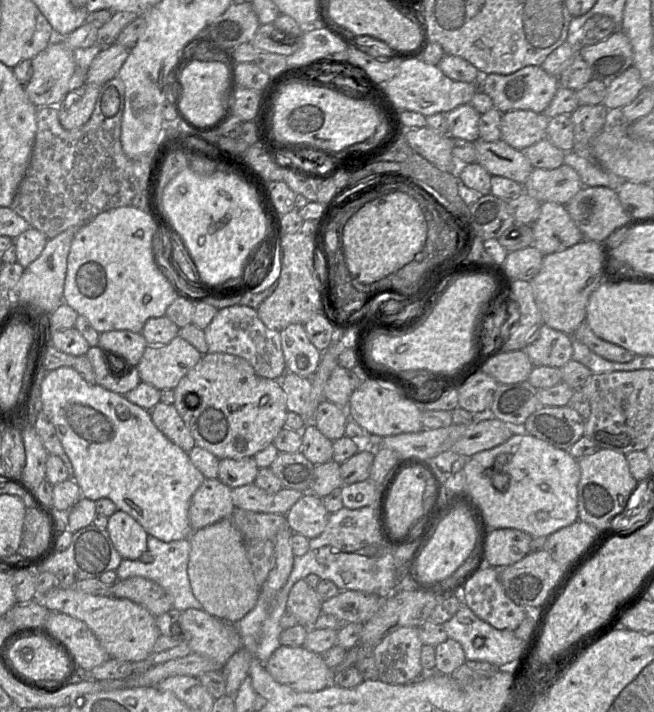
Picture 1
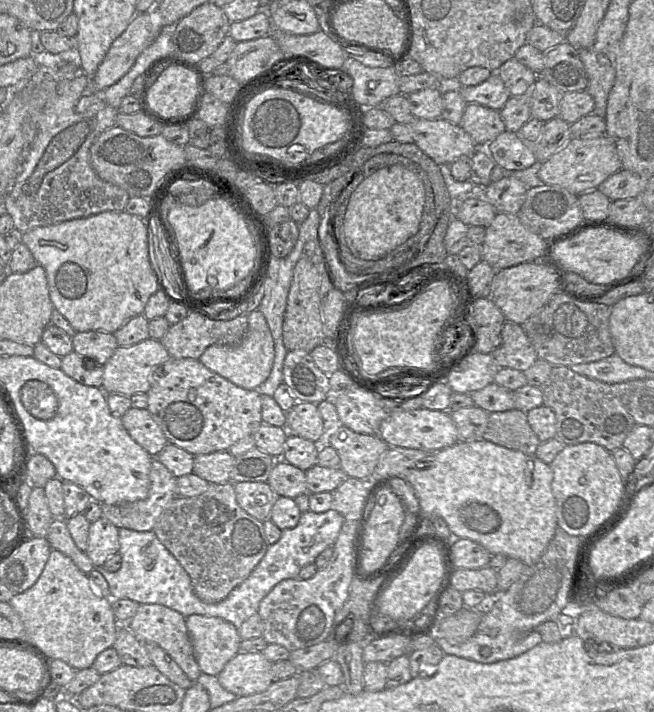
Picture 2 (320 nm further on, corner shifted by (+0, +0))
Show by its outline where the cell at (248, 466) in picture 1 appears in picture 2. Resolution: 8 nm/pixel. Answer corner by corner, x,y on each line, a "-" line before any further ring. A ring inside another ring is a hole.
218,450
194,456
193,472
209,483
230,482
234,456
228,450

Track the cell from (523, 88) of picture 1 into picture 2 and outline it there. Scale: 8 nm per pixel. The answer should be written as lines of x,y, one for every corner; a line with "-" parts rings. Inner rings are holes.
497,73
486,81
475,86
459,87
460,93
467,103
477,103
500,111
511,97
503,80

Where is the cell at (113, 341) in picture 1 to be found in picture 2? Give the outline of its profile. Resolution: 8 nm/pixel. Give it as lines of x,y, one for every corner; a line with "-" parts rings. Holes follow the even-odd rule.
105,331
76,332
72,337
73,350
103,366
117,349
118,342
113,333

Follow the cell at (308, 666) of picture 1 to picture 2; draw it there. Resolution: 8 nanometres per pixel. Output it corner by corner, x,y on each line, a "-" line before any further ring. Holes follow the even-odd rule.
239,652
217,675
220,685
240,696
265,691
273,682
273,663
262,652

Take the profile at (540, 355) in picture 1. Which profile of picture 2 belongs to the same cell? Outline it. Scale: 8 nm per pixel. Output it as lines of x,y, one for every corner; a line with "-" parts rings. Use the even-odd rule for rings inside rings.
505,321
502,327
500,345
492,353
484,353
484,354
491,354
495,359
496,364
500,368
511,368
522,372
531,367
534,364
534,362
538,359
536,350
532,345
530,339
526,335
525,331
523,330
522,325
513,323
511,321

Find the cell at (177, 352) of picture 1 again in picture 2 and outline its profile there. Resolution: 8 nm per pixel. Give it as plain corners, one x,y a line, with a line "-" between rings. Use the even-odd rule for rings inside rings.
147,338
131,346
118,346
103,365
102,389
106,394
132,396
147,393
154,367
170,359
160,340

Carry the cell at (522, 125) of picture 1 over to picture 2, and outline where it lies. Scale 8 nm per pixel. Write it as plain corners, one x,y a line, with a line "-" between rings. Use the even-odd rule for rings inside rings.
477,103
467,104
460,125
479,148
486,148
492,140
506,130
498,110

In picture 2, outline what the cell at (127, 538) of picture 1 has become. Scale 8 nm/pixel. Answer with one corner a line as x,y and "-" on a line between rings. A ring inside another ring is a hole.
104,517
90,524
85,553
94,567
104,565
110,556
119,552
119,548
119,528
117,526

